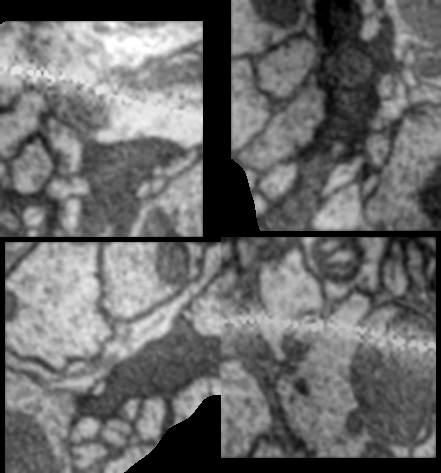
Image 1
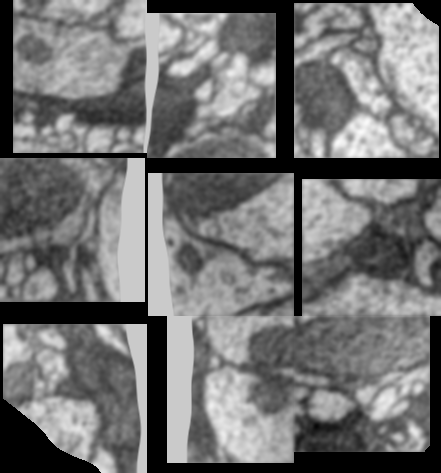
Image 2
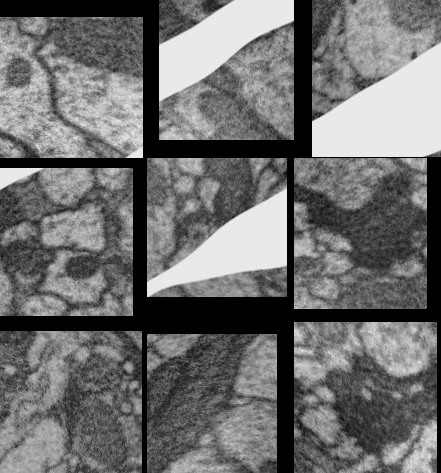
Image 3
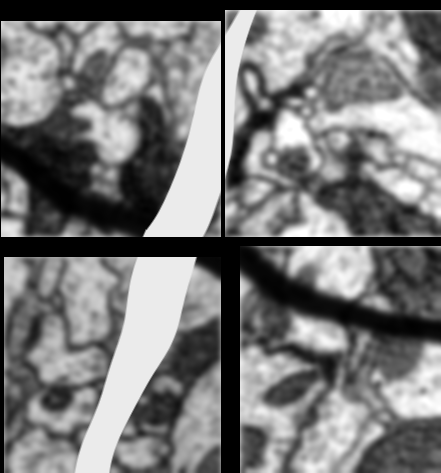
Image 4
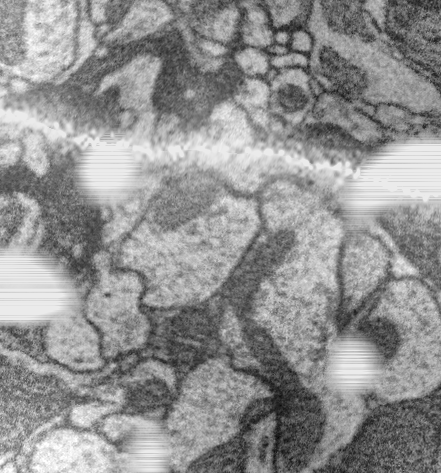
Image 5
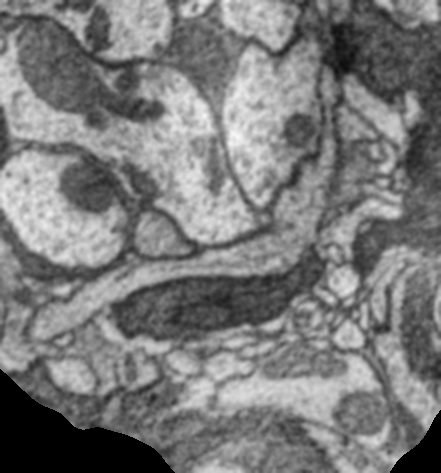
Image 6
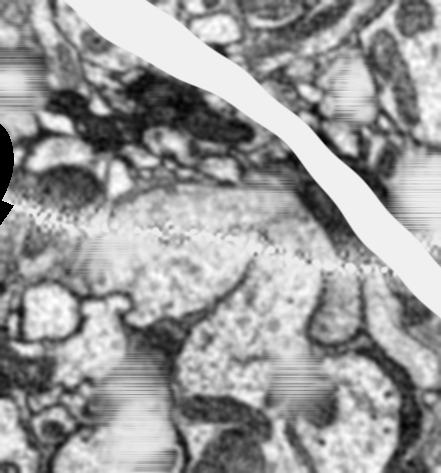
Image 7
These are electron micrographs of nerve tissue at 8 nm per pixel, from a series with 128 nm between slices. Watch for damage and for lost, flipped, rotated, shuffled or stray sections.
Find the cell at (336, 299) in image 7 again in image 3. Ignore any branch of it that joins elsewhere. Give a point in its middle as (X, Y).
(273, 112)

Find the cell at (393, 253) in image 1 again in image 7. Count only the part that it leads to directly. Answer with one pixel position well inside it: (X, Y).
(53, 425)

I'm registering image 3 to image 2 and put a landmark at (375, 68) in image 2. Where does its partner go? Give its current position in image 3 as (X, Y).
(267, 182)

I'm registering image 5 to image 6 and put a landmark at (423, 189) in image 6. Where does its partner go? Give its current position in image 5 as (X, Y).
(107, 112)

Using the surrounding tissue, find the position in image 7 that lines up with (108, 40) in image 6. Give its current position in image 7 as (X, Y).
(181, 443)

